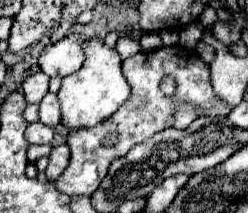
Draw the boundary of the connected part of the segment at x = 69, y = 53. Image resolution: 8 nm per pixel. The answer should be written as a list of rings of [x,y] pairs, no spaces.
[[[71,33],[61,41],[47,45],[39,57],[41,71],[47,73],[49,77],[55,77],[55,75],[65,77],[77,71],[85,61],[85,53],[83,53],[85,39],[87,37],[83,33]]]

